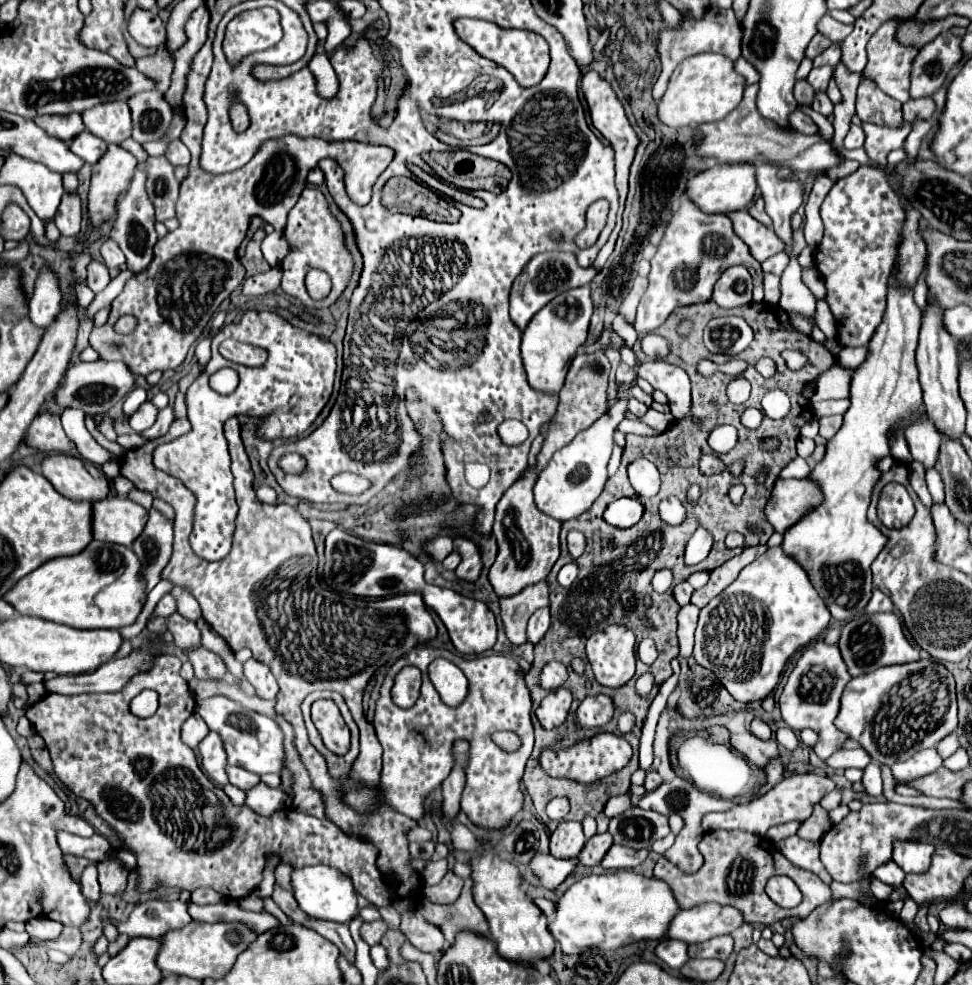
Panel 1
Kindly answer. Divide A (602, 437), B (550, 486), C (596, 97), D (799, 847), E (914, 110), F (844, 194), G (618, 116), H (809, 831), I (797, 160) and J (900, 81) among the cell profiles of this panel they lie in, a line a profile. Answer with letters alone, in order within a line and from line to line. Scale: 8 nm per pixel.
A B
C G
D
E
F
H
I
J

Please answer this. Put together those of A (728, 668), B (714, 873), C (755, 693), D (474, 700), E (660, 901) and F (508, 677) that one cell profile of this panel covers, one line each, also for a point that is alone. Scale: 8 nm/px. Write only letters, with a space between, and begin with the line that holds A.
A C
B
D F
E

